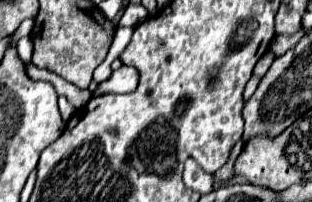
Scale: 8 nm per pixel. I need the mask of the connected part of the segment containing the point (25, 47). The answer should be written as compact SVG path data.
M31 36L22 37L17 42L17 51L20 59L24 62L24 64L31 63L32 53L33 53L33 43Z

